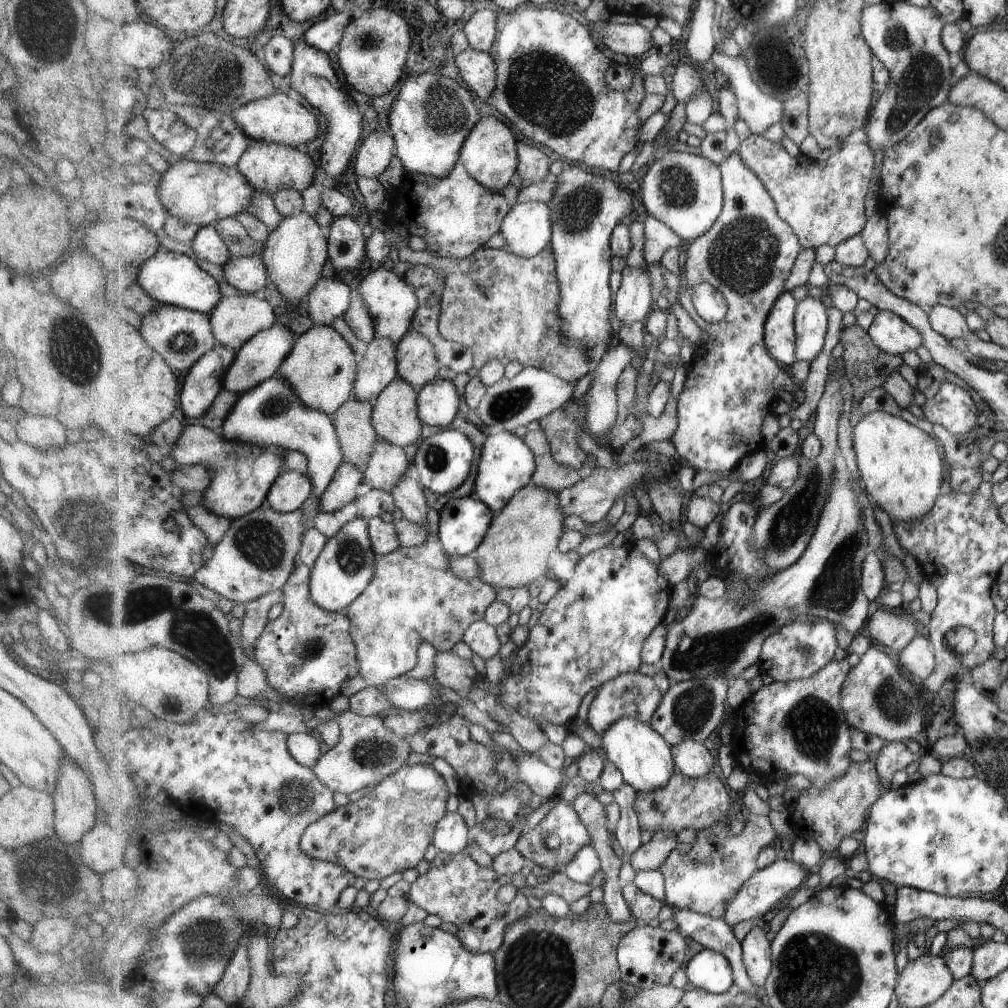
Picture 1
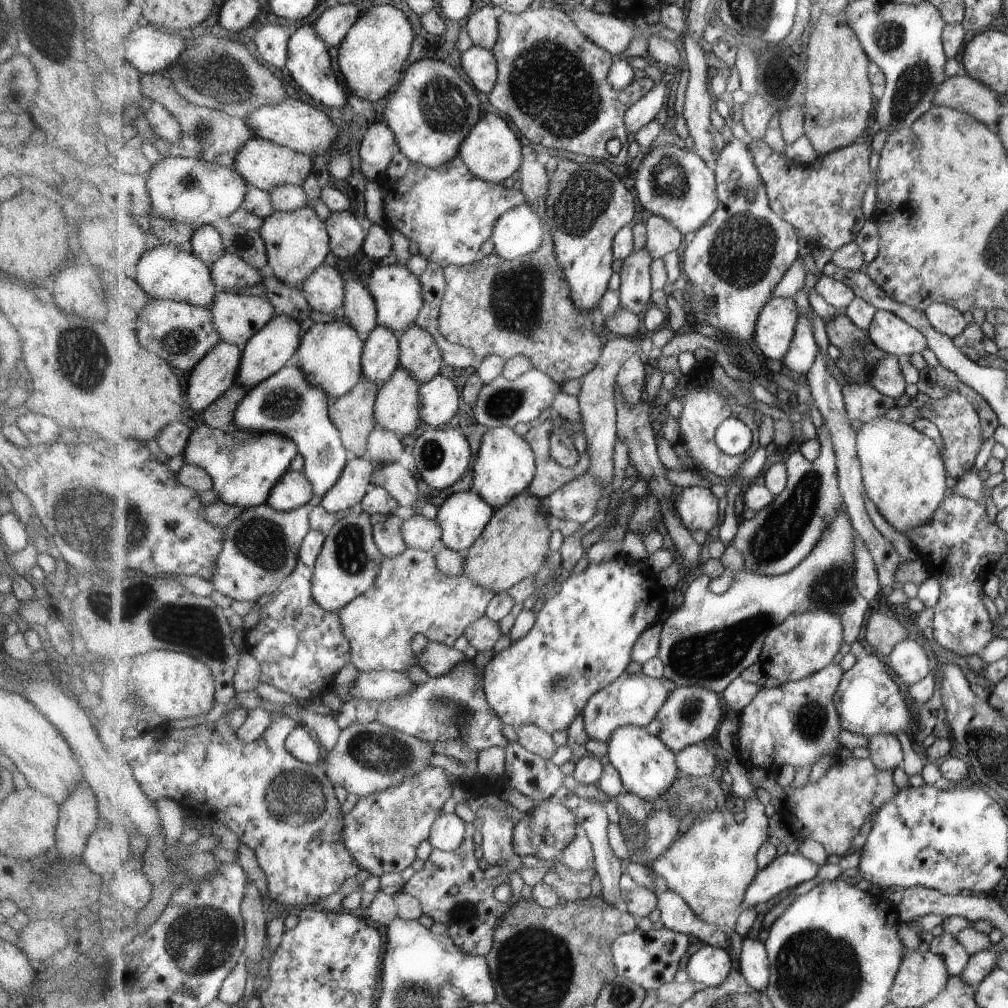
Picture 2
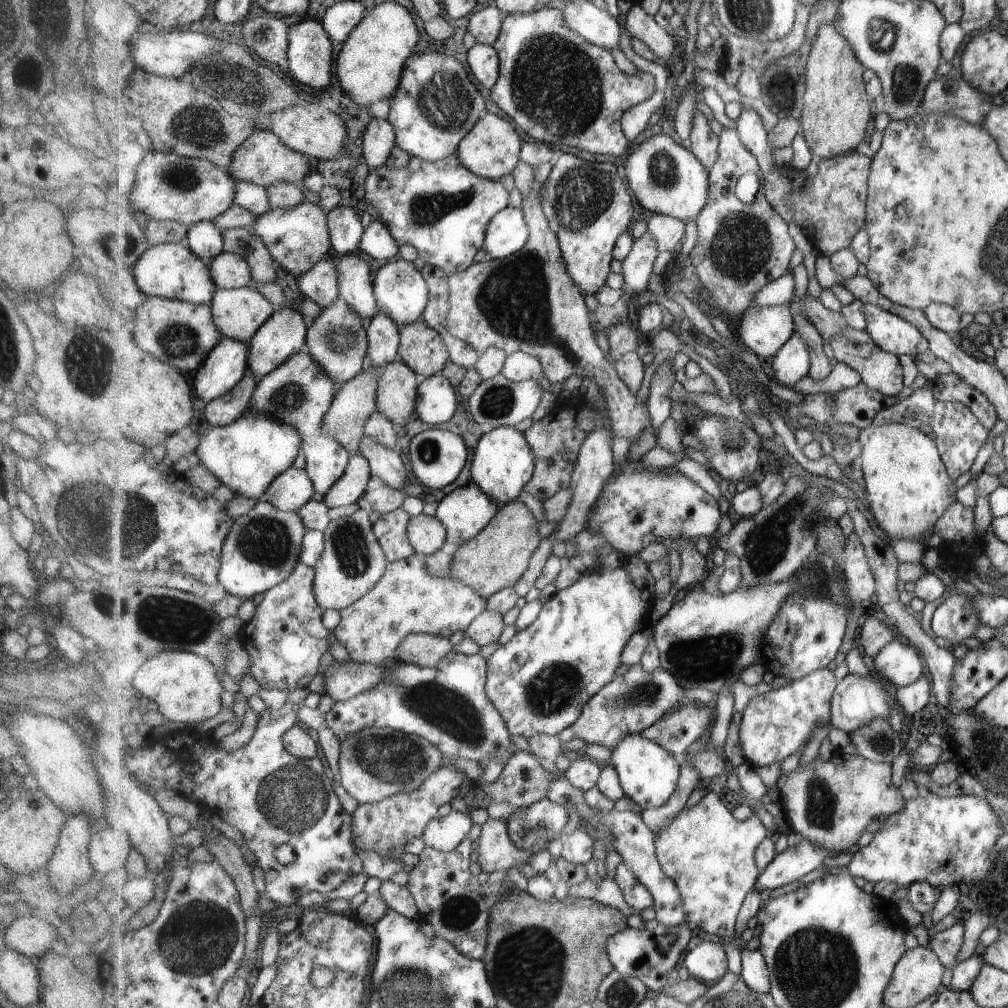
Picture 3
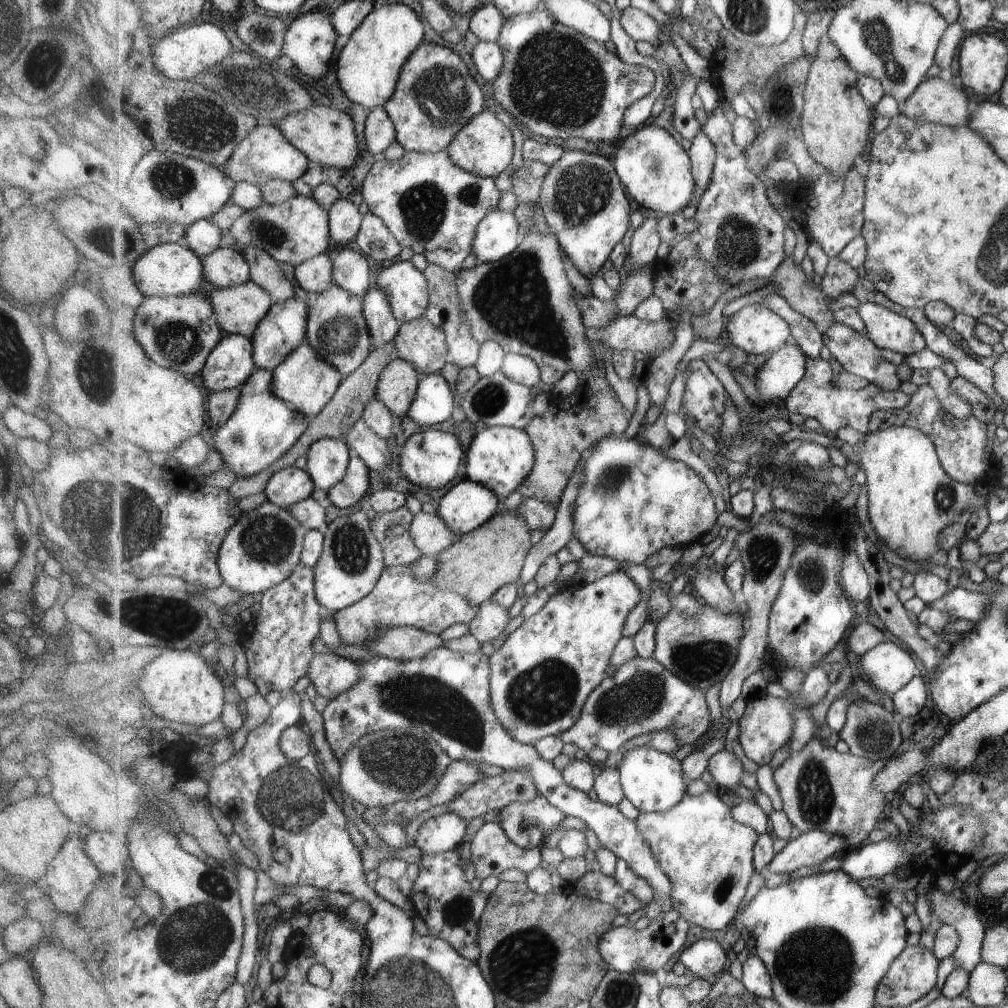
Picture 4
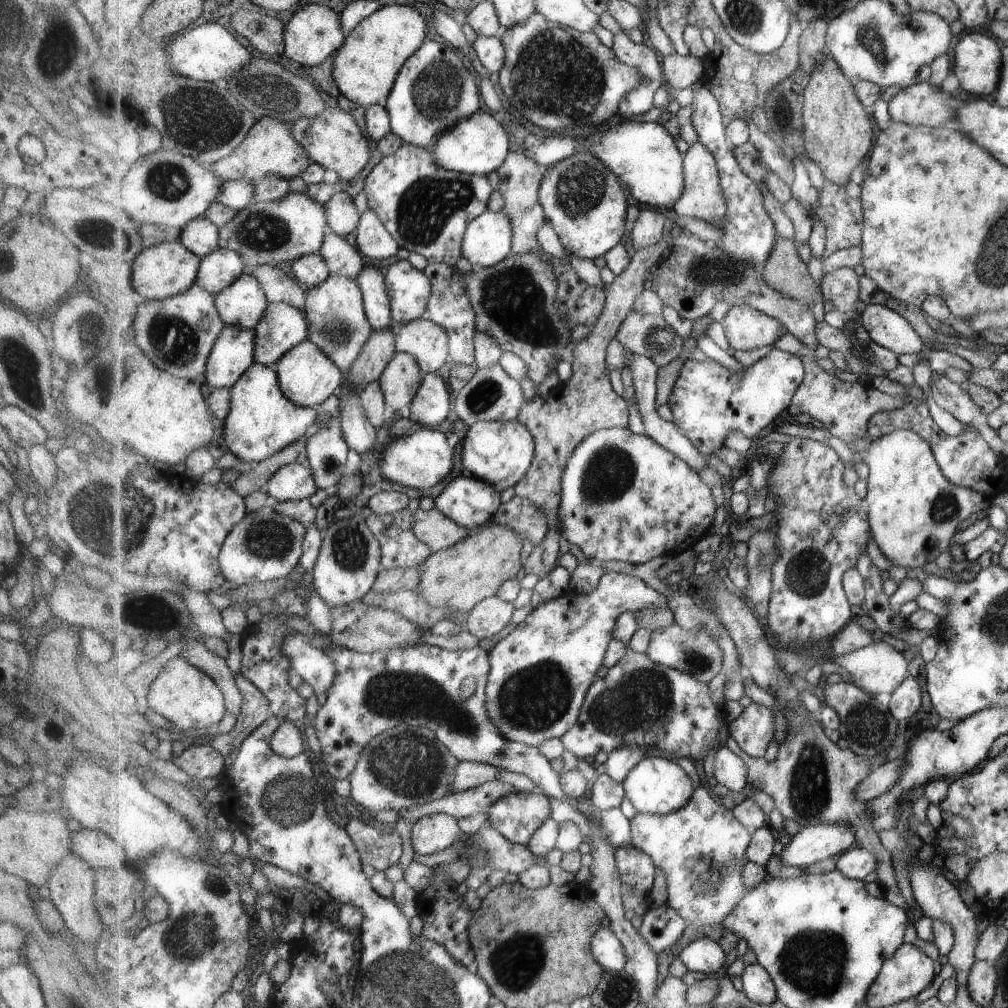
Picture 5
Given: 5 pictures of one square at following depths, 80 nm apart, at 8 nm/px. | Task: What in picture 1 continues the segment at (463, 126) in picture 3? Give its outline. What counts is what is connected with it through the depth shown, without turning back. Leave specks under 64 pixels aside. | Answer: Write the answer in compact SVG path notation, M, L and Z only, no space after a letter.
M427 70L407 77L392 101L388 119L396 142L396 155L411 173L442 177L449 175L460 160L463 143L484 116L473 102L471 92L439 72Z

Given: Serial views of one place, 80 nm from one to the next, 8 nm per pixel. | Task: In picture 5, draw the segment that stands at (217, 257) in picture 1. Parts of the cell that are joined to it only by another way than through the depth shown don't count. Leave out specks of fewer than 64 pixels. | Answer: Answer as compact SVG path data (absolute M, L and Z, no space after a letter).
M206 217L197 218L184 229L181 241L190 252L203 258L219 248L219 227Z

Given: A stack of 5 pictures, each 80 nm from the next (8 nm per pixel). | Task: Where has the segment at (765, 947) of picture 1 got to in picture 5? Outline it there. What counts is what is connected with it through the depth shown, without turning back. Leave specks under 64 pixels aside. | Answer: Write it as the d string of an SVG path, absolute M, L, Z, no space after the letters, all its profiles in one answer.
M758 961L744 968L741 979L744 992L757 1004L773 1004L778 1000L773 978Z

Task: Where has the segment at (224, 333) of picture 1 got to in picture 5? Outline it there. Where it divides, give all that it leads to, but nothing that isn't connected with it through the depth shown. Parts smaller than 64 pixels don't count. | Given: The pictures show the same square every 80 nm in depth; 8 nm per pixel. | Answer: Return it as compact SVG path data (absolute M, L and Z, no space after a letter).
M247 272L215 298L219 316L225 326L255 330L270 307L269 298L261 282Z

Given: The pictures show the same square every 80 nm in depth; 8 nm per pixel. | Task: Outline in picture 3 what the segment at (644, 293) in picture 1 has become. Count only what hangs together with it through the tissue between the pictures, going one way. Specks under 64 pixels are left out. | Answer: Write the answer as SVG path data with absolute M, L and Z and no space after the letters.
M648 230L638 239L634 239L629 256L625 259L625 268L623 268L623 276L625 276L625 284L622 290L635 294L646 292L649 288L649 280L653 274L653 264L659 256L659 247L655 240L654 234Z

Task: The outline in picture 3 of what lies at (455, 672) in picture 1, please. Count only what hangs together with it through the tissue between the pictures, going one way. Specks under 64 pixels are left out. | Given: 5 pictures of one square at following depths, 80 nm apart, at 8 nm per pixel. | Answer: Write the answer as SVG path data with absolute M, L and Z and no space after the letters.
M409 633L399 645L398 660L432 667L447 653L453 651L453 645L447 637L429 633Z

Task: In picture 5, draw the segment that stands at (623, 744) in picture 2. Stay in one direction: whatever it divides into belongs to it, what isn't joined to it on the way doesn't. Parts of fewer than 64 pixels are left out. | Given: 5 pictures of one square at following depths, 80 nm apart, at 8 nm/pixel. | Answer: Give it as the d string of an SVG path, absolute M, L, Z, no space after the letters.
M645 757L631 768L627 780L623 782L626 797L638 813L670 814L681 810L695 793L695 784L691 776L672 760L667 758Z

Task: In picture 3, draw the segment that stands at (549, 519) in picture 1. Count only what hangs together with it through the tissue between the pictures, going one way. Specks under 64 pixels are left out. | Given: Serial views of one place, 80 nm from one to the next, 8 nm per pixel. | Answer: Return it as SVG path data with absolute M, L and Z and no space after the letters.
M515 500L501 506L491 522L475 538L457 546L449 577L469 585L487 600L504 588L515 587L526 574L535 551L545 539L541 538L537 524L537 518L523 502Z

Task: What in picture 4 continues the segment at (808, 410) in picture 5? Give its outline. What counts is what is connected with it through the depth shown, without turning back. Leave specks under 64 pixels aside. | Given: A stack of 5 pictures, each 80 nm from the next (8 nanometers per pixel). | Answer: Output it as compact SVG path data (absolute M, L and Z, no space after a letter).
M809 356L806 360L806 375L802 382L794 388L790 398L786 400L786 405L791 414L815 418L827 435L833 436L836 430L845 428L845 426L866 435L870 432L870 420L875 413L878 411L901 411L910 403L911 397L900 389L889 391L873 383L861 390L838 385L827 362Z

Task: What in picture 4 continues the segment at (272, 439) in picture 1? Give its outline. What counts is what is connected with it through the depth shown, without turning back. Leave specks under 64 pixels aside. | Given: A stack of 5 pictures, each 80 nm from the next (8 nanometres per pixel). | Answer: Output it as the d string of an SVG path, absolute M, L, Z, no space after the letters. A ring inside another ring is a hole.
M308 342L294 350L274 371L275 392L294 410L309 415L312 420L326 407L335 396L343 380L342 372L329 364ZM323 437L323 440L316 440L308 447L306 469L314 478L317 488L330 491L345 476L349 460L349 446L345 441L335 440L335 437Z

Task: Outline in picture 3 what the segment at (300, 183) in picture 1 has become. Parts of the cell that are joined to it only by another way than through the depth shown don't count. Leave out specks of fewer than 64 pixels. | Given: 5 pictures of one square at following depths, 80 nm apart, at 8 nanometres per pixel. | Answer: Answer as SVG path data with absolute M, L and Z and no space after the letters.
M257 129L241 146L232 158L229 172L237 181L247 181L262 187L270 187L278 182L303 182L314 170L314 161L303 153L289 148L273 131Z

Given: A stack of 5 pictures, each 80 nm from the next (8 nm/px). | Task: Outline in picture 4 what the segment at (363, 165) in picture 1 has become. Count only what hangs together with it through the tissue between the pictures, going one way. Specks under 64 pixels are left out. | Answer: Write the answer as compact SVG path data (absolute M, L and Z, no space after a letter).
M377 107L368 114L364 128L367 148L376 158L384 158L384 154L393 147L396 139L396 128L384 107Z

